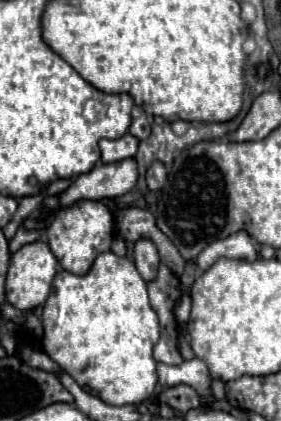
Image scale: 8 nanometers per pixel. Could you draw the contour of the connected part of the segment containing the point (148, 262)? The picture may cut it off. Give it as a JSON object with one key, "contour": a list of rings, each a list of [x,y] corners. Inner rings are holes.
{"contour":[[[139,240],[139,242],[135,244],[133,258],[135,258],[135,266],[137,266],[141,278],[143,278],[145,282],[153,282],[155,276],[157,276],[159,262],[161,262],[155,244],[151,244],[151,240]]]}

